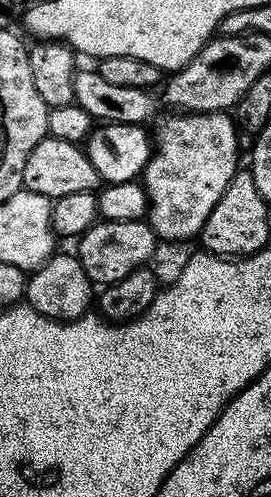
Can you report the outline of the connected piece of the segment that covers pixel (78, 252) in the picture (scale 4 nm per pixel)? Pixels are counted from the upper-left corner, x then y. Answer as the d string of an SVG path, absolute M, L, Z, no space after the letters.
M100 219L82 234L75 245L74 256L82 263L82 271L86 271L93 286L103 287L116 285L126 279L130 271L145 268L156 253L158 238L147 220L118 223Z

